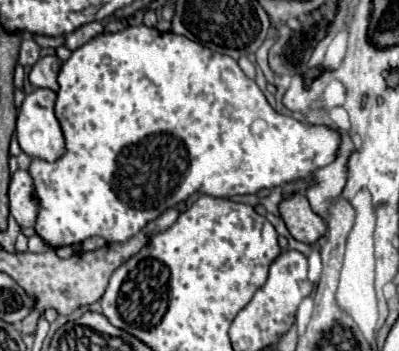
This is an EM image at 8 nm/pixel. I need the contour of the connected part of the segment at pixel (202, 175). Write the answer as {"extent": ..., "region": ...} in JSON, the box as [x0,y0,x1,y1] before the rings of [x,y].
{"extent":[28,25,340,249],"region":[[[146,25],[126,27],[124,31],[118,31],[118,33],[96,35],[92,41],[76,49],[68,61],[64,61],[58,75],[58,85],[60,89],[54,103],[54,113],[66,139],[66,151],[56,161],[32,159],[28,169],[34,181],[34,197],[40,203],[34,229],[44,239],[44,243],[50,245],[52,249],[84,243],[88,237],[96,237],[96,235],[106,239],[108,243],[126,243],[126,239],[132,239],[138,231],[142,231],[142,227],[146,227],[146,223],[150,223],[152,219],[158,219],[158,215],[162,215],[166,209],[172,209],[178,203],[184,203],[194,193],[204,193],[210,197],[230,197],[230,195],[252,195],[252,193],[258,193],[260,189],[274,189],[278,185],[290,183],[296,177],[310,175],[312,171],[332,163],[336,147],[340,143],[338,133],[324,125],[306,125],[294,117],[276,113],[266,101],[260,87],[242,73],[242,69],[232,57],[214,53],[202,47],[200,43],[186,39],[184,35],[174,35],[172,31],[162,33]]]}

